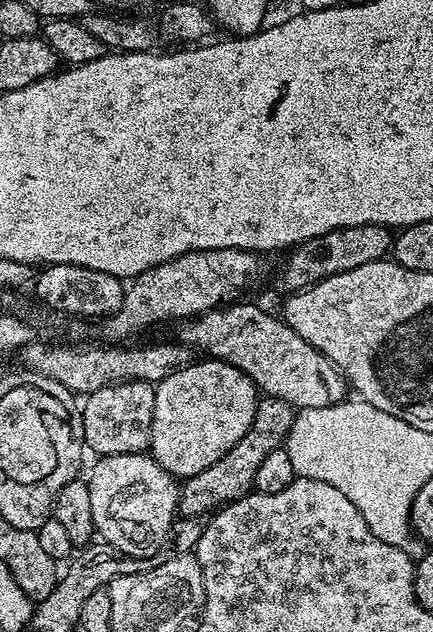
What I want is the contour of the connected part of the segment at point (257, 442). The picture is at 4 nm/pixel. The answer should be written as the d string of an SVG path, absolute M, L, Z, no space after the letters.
M264 396L256 405L250 430L246 430L246 434L238 438L236 445L226 450L226 454L222 454L222 458L218 458L214 466L206 466L202 474L189 476L180 484L179 515L200 518L205 515L203 512L215 513L225 504L239 500L241 496L253 491L252 483L254 474L258 474L258 466L262 464L266 454L270 454L270 450L281 447L287 441L296 413L297 409L282 402L282 398Z

